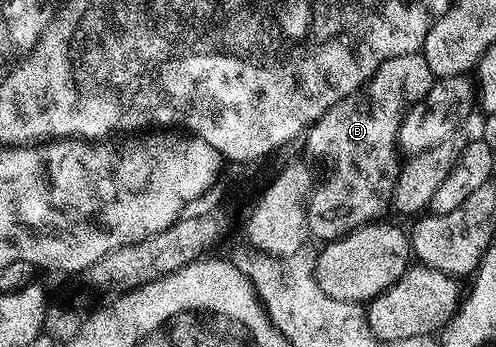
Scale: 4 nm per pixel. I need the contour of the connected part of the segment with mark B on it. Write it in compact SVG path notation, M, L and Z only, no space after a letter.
M424 54L391 57L377 70L369 82L357 92L339 101L319 121L309 128L304 136L305 151L322 167L325 172L321 180L312 184L309 202L305 204L310 236L315 240L328 241L338 239L364 223L376 223L390 214L393 202L393 190L399 170L399 152L397 134L406 111L415 103L420 103L425 94L431 90L435 77L431 73L431 65L427 65Z

